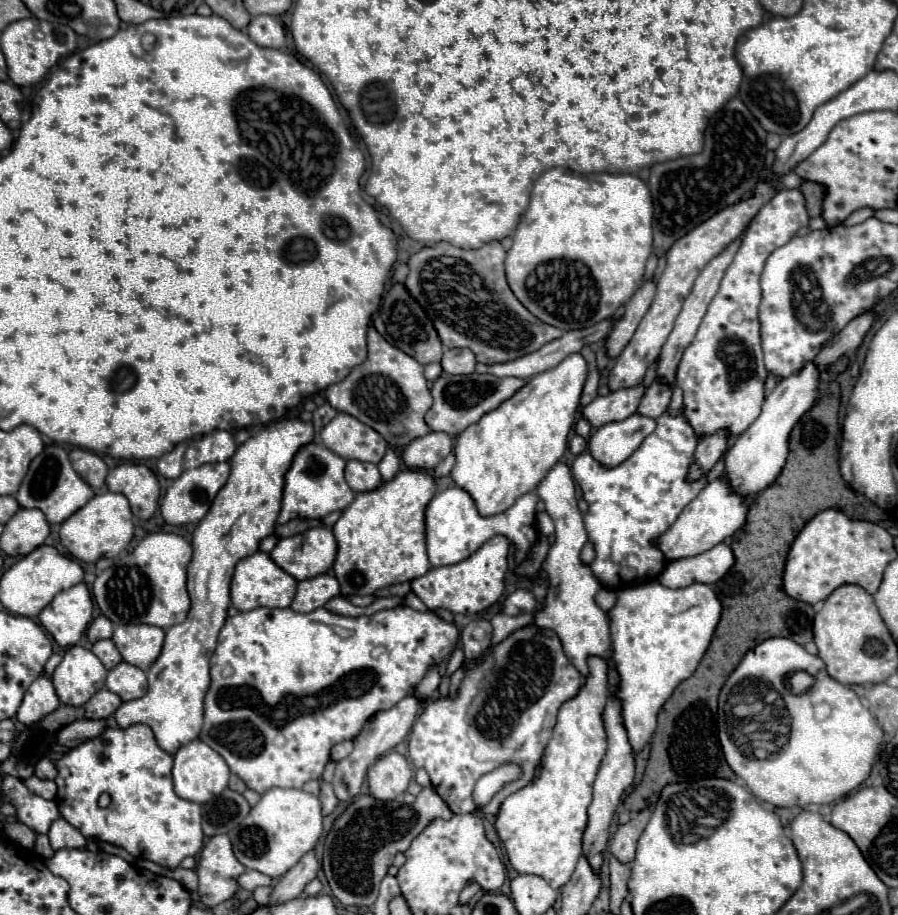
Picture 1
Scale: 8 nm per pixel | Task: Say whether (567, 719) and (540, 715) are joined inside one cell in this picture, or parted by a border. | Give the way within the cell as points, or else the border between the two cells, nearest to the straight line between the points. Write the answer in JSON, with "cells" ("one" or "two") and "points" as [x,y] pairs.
{"cells":"two","points":[[537,770],[543,757],[544,749],[551,739],[552,729],[556,726],[560,707],[568,699],[578,694],[580,687],[583,685],[584,677]]}

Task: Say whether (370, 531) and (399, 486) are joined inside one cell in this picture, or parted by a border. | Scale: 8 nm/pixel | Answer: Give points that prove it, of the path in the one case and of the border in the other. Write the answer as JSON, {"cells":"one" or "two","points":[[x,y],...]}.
{"cells":"one","points":[[365,526],[386,508]]}

